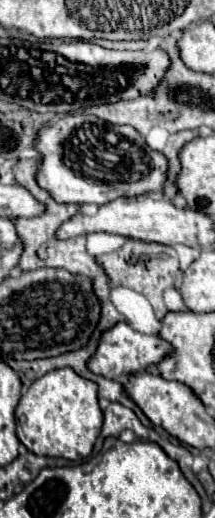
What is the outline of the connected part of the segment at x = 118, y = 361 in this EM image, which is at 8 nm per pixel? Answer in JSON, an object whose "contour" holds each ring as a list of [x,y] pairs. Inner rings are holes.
{"contour":[[[117,323],[113,329],[103,333],[97,353],[89,361],[89,369],[97,375],[103,375],[105,379],[115,379],[121,375],[135,375],[135,373],[157,367],[167,355],[171,355],[171,351],[173,351],[173,347],[165,339],[153,337],[153,335],[143,335],[127,323]]]}

